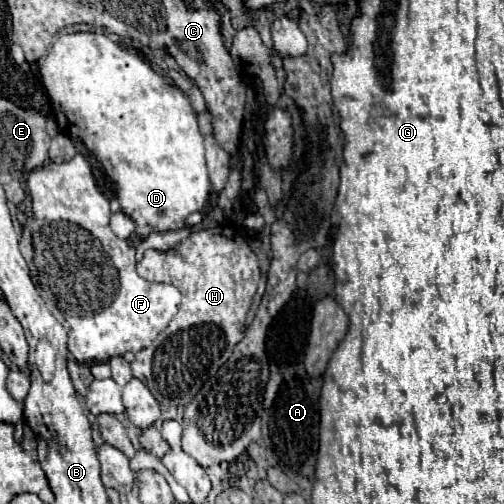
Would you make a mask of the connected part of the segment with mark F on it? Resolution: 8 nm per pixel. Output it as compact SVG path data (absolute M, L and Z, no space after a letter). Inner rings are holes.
M75 155L65 163L49 163L47 167L33 169L27 179L33 215L45 225L45 239L41 229L31 229L31 219L23 229L20 251L27 259L31 279L45 299L51 315L65 327L69 341L67 347L79 363L109 361L111 357L121 357L127 351L137 353L153 343L153 339L169 325L181 305L181 293L177 287L167 283L149 283L141 279L135 271L135 253L141 241L119 239L111 227L111 207L109 199L95 185L89 163L83 155Z

